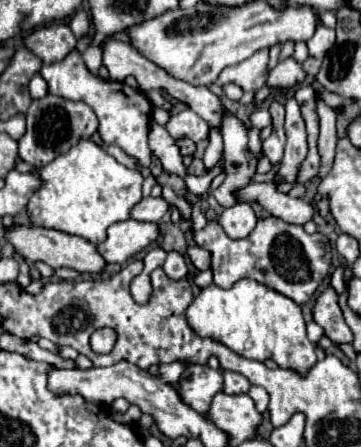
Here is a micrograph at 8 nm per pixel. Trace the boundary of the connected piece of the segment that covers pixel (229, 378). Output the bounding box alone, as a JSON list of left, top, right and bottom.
[223,371,251,393]

